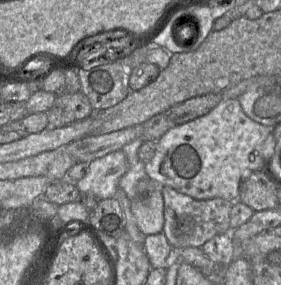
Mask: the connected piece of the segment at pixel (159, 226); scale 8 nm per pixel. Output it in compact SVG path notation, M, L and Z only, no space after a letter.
M161 187L155 188L146 198L134 198L132 212L144 235L162 233L164 227L164 199Z

